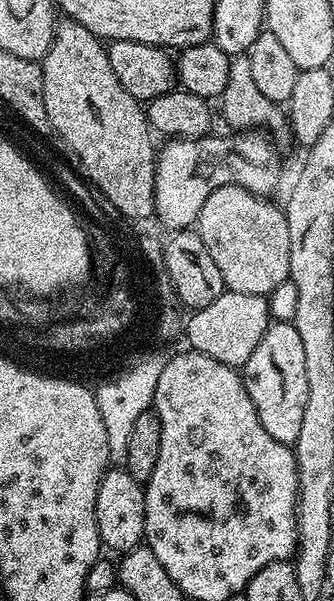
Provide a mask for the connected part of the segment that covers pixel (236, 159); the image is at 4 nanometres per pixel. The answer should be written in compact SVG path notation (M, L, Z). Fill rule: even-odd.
M216 134L203 139L169 139L156 158L155 219L160 219L168 230L195 225L206 198L214 190L231 184L242 186L255 196L271 197L271 192L280 184L280 156L268 141L252 138L250 134L241 136L244 136L241 140L227 140Z

